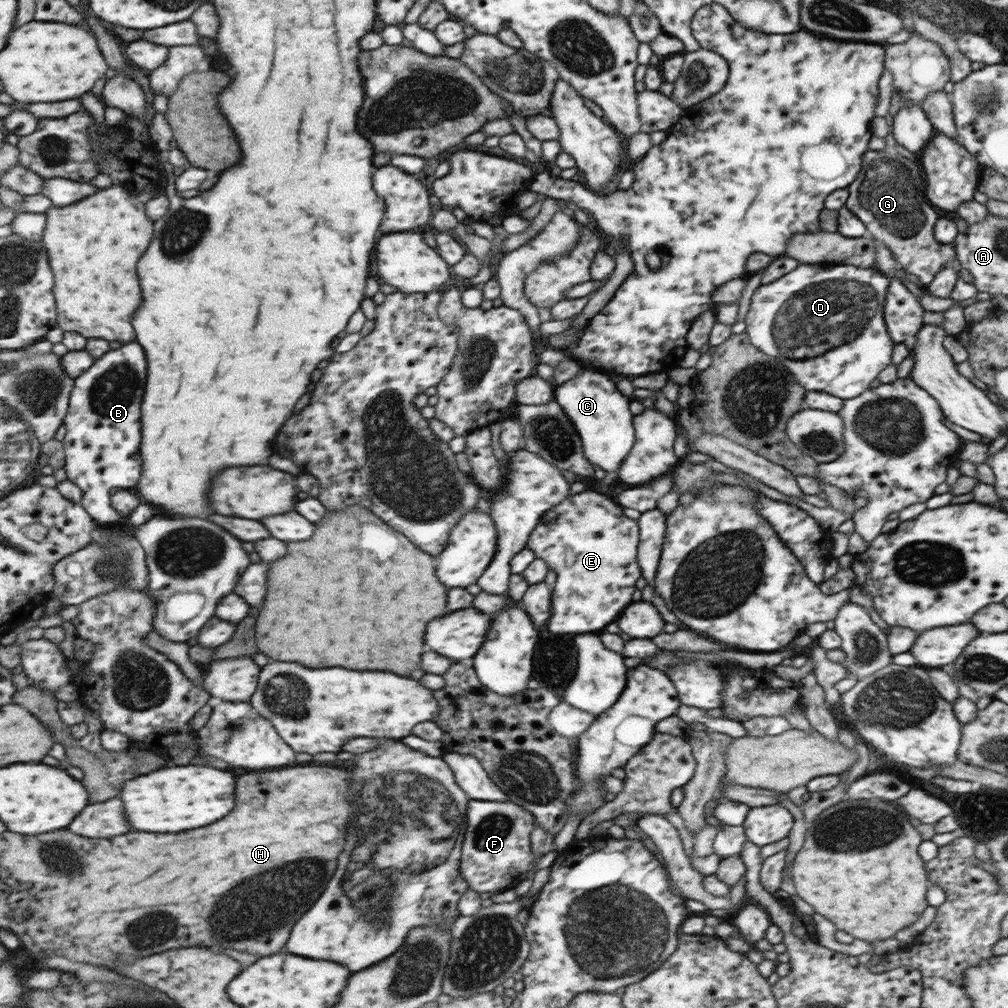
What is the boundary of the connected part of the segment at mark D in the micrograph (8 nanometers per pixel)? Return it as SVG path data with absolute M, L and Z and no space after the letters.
M799 264L793 272L781 276L767 286L759 286L753 292L744 318L745 334L751 345L787 366L787 370L791 370L791 374L795 374L795 378L799 378L799 382L807 386L807 390L825 392L841 400L858 397L869 389L869 384L877 378L877 374L890 364L894 342L887 333L883 319L887 286L890 286L890 279L879 270L863 270L855 266Z

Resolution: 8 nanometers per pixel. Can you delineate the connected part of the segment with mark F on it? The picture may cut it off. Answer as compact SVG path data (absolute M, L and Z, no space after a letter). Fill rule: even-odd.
M509 799L507 802L469 800L467 830L461 854L461 874L465 879L465 887L477 893L513 889L523 872L531 868L533 851L529 835L533 827L531 813Z

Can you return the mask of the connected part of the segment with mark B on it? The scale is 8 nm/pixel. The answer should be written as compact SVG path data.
M139 342L104 354L76 378L65 417L67 478L84 492L82 505L100 525L112 525L121 514L112 506L111 490L131 489L141 478L142 406L147 384L147 354Z

